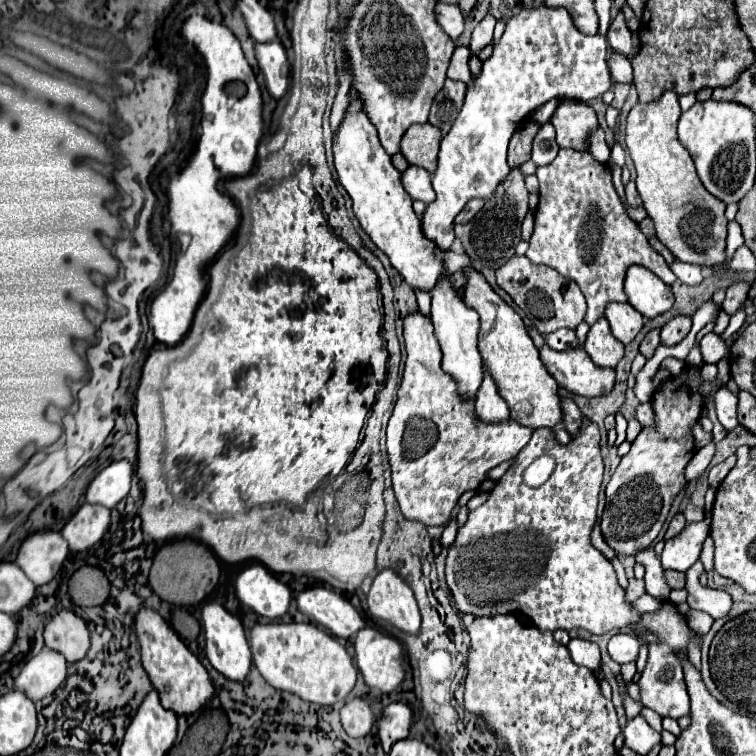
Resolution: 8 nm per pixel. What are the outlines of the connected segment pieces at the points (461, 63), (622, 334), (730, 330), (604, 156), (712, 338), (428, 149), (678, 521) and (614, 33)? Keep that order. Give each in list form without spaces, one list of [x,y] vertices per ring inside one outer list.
[[[456,48],[448,66],[448,78],[450,80],[462,80],[466,82],[468,78],[472,78],[472,72],[468,68],[468,58],[470,58],[470,50],[468,48]]]
[[[610,302],[604,310],[604,318],[610,322],[614,338],[618,338],[622,344],[632,342],[644,324],[644,316],[640,316],[628,302]]]
[[[745,302],[742,305],[742,308],[740,308],[734,315],[730,317],[729,326],[721,334],[722,339],[728,339],[740,330],[746,319],[746,314],[743,311],[746,304],[747,303]]]
[[[598,128],[596,132],[592,132],[588,152],[590,152],[596,160],[600,160],[600,162],[608,162],[608,158],[610,158],[610,146],[608,146],[606,140],[604,140],[602,128]]]
[[[708,332],[700,340],[700,350],[702,350],[702,358],[704,358],[706,364],[716,364],[726,354],[724,340],[720,340],[720,336],[714,334],[714,332]]]
[[[412,124],[400,140],[400,152],[408,164],[434,172],[441,140],[440,130],[432,124]]]
[[[678,512],[678,514],[672,518],[672,522],[670,522],[668,530],[666,530],[666,540],[668,540],[668,538],[672,538],[672,536],[676,536],[676,534],[684,528],[684,524],[686,524],[686,518],[684,518],[684,514],[682,514],[682,512]]]
[[[618,12],[618,16],[610,24],[608,42],[610,42],[612,50],[616,50],[616,52],[620,52],[624,56],[630,56],[630,52],[632,52],[632,32],[626,26],[626,20],[624,20],[622,12]]]

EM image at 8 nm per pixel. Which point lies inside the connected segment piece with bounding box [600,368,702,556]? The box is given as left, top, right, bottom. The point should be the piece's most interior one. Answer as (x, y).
(638, 497)

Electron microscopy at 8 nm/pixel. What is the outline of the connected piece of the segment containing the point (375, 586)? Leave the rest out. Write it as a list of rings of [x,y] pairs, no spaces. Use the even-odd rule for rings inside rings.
[[[382,570],[374,578],[368,592],[368,608],[374,618],[388,622],[402,632],[414,636],[420,632],[422,620],[414,592],[394,570]]]

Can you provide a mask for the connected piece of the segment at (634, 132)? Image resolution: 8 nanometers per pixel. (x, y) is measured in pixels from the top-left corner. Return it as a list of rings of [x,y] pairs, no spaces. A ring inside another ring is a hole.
[[[664,92],[658,100],[642,104],[638,102],[626,120],[626,146],[632,156],[632,162],[636,166],[636,188],[638,194],[644,202],[644,208],[648,216],[654,220],[656,226],[656,236],[658,240],[680,260],[680,262],[690,262],[690,264],[700,264],[700,266],[714,266],[720,264],[726,258],[726,204],[722,200],[716,200],[716,196],[708,194],[708,190],[702,186],[694,162],[688,154],[688,150],[680,144],[676,136],[676,124],[680,118],[680,104],[678,104],[678,94],[676,92]],[[696,210],[704,210],[704,218],[686,218]]]

